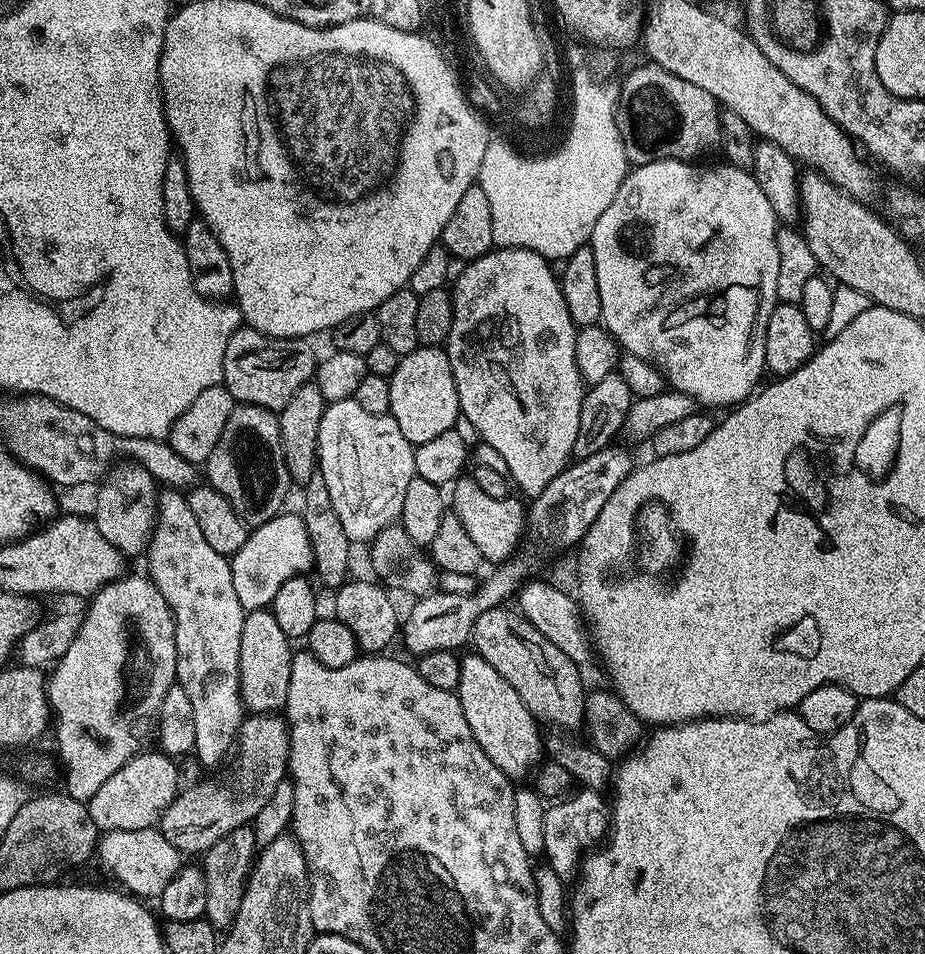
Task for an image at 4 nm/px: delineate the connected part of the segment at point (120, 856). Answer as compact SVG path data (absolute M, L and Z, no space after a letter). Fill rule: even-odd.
M159 827L142 830L114 830L101 835L94 853L95 859L117 880L121 889L137 898L159 898L162 890L182 867L182 853L173 844L166 842Z

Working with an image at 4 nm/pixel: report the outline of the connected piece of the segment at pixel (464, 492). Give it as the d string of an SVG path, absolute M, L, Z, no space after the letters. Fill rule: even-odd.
M461 475L451 485L450 508L456 513L462 526L470 534L470 539L478 546L478 554L489 565L499 566L513 555L512 552L520 544L520 535L526 532L526 504L523 499L515 500L511 495L506 498L490 498L471 475Z

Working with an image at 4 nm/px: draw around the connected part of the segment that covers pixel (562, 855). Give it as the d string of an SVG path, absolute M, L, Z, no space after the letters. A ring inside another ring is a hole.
M592 788L573 791L545 807L543 859L552 867L554 874L558 874L566 882L571 881L577 875L582 857L605 839L609 828L609 801Z

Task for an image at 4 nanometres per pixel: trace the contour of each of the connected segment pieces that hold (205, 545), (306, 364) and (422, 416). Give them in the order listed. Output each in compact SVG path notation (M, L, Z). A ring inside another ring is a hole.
M164 490L159 493L158 519L156 527L152 530L152 540L146 549L147 556L148 570L146 570L146 576L152 580L154 586L161 591L162 596L169 603L169 608L173 612L173 622L176 623L177 670L175 683L182 690L186 690L186 698L190 698L190 706L194 706L194 742L196 743L194 756L197 756L206 767L212 768L215 764L223 762L224 755L228 751L228 755L233 751L236 736L240 733L240 723L246 715L244 700L240 697L240 647L242 646L242 622L246 609L242 606L242 602L238 602L238 594L234 594L232 565L229 557L218 554L218 550L214 550L214 546L210 546L210 542L206 542L206 538L202 534L202 526L198 526L198 518L194 518L194 514L190 511L188 497L181 491Z
M242 326L230 338L230 342L226 346L223 385L237 402L262 406L269 408L271 412L279 413L280 409L286 406L286 402L290 402L294 390L298 390L298 386L309 383L316 375L318 356L312 353L312 348L308 344L311 343L304 338L279 340L253 328Z
M421 346L410 354L401 356L398 370L394 370L388 385L389 413L412 445L430 442L430 438L438 438L438 434L446 434L457 427L456 419L459 421L462 416L458 390L448 353L443 347Z

